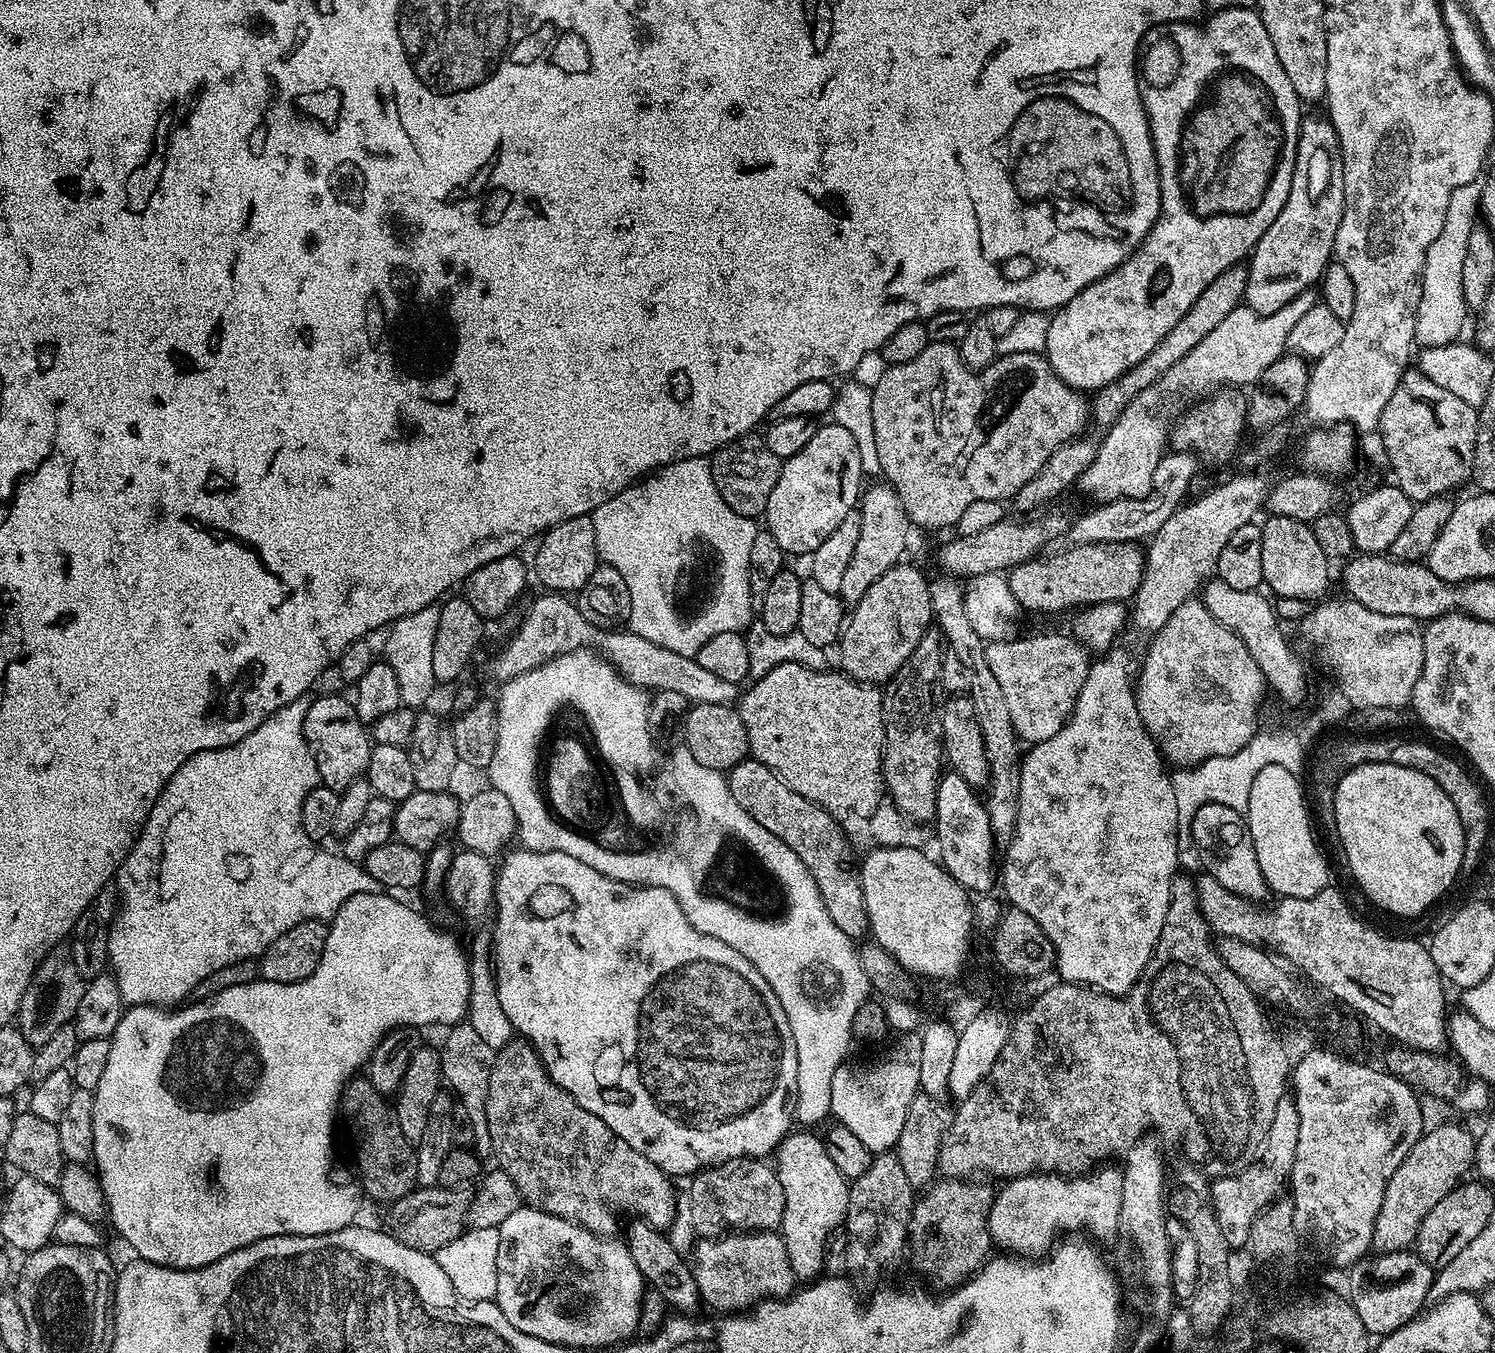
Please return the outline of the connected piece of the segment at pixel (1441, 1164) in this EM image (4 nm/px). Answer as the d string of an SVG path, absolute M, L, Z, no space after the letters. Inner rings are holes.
M1449 1122L1425 1131L1418 1142L1406 1154L1402 1166L1394 1170L1394 1178L1386 1182L1386 1194L1382 1194L1382 1210L1374 1222L1372 1248L1377 1253L1403 1252L1416 1243L1419 1227L1435 1205L1446 1194L1457 1188L1473 1171L1476 1162L1476 1136L1468 1133L1460 1124Z

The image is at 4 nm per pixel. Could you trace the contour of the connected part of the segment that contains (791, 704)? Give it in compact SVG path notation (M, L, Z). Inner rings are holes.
M782 662L781 665L774 666L768 674L760 679L751 681L752 688L745 687L738 700L742 726L746 726L748 735L748 751L751 759L762 762L775 772L781 780L790 786L802 798L817 804L822 810L826 810L835 820L847 822L847 820L871 821L873 814L879 812L880 805L885 799L886 791L883 778L883 756L884 756L884 724L883 724L883 691L875 684L862 684L859 680L854 680L850 676L844 675L843 671L835 670L820 671L810 669L798 662Z

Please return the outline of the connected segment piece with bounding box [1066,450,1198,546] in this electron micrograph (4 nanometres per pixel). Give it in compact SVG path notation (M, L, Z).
M1169 451L1158 462L1158 470L1154 470L1154 482L1150 482L1150 490L1142 498L1126 498L1125 500L1109 500L1101 503L1093 512L1088 512L1078 520L1073 519L1068 525L1066 540L1069 545L1078 544L1127 544L1144 542L1162 530L1166 518L1174 514L1189 495L1188 487L1196 476L1198 460L1193 453Z

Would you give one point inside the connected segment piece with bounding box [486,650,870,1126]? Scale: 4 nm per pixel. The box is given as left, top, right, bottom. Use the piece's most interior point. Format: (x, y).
(574, 755)

